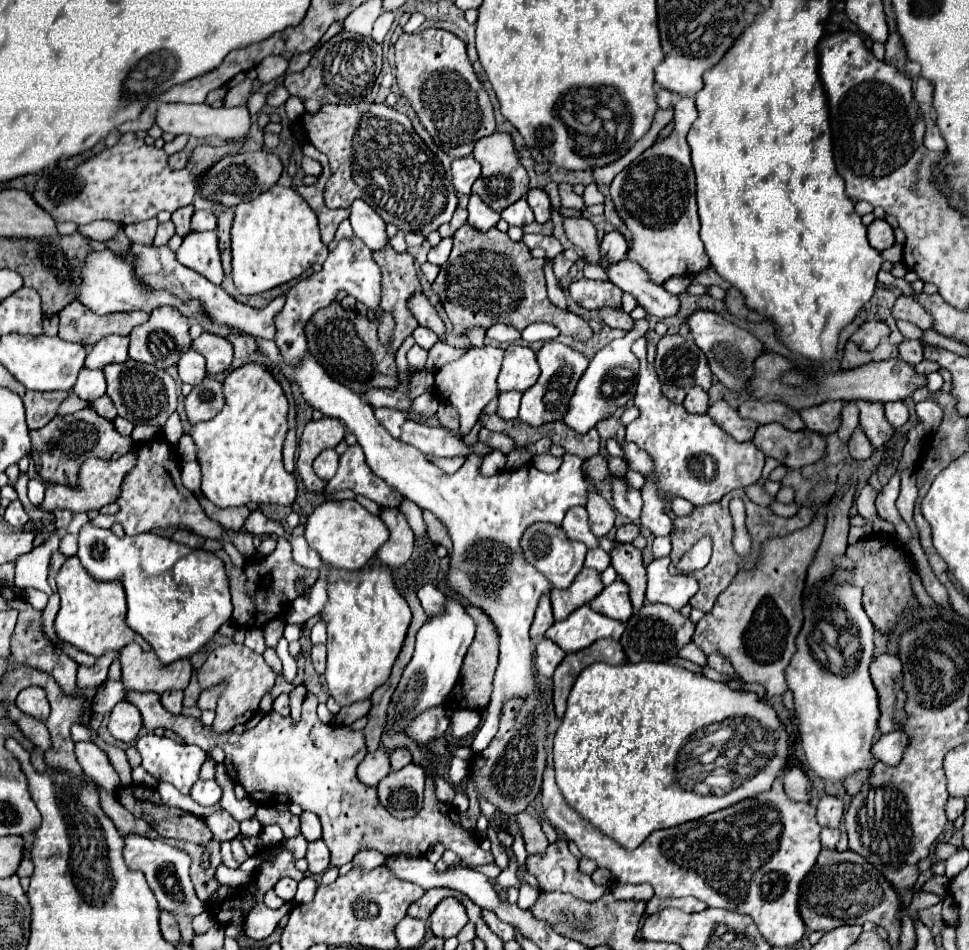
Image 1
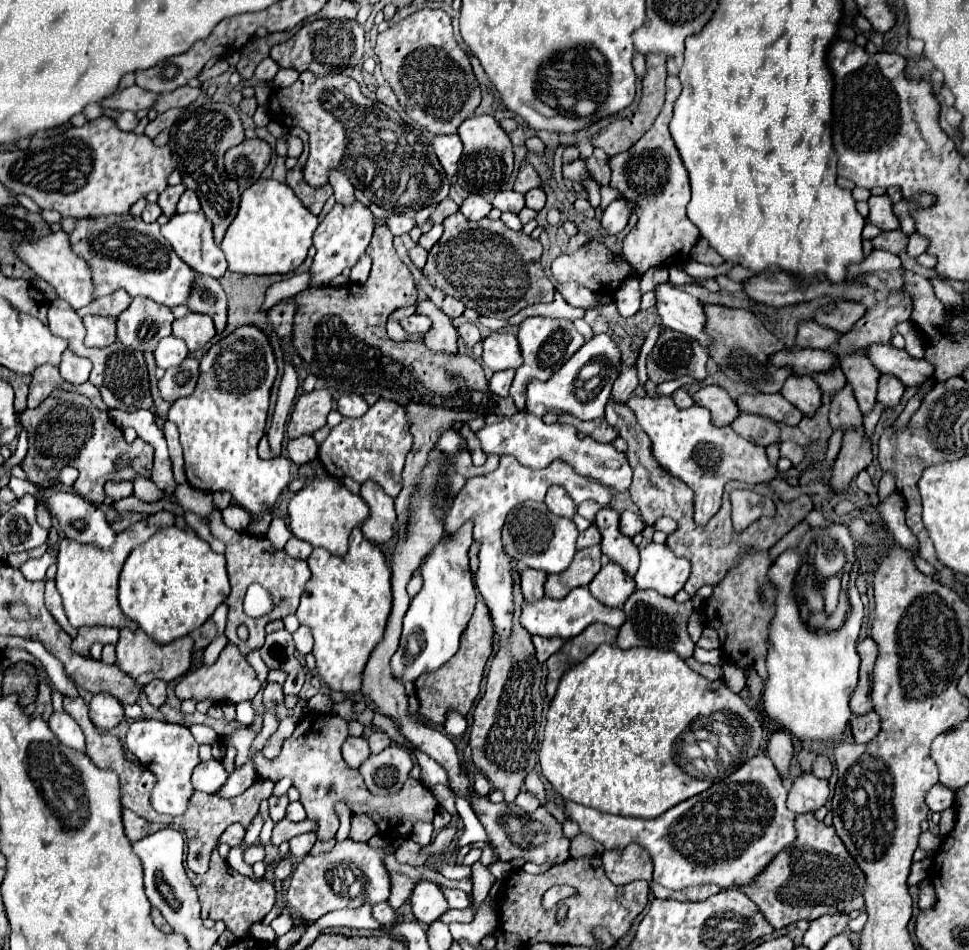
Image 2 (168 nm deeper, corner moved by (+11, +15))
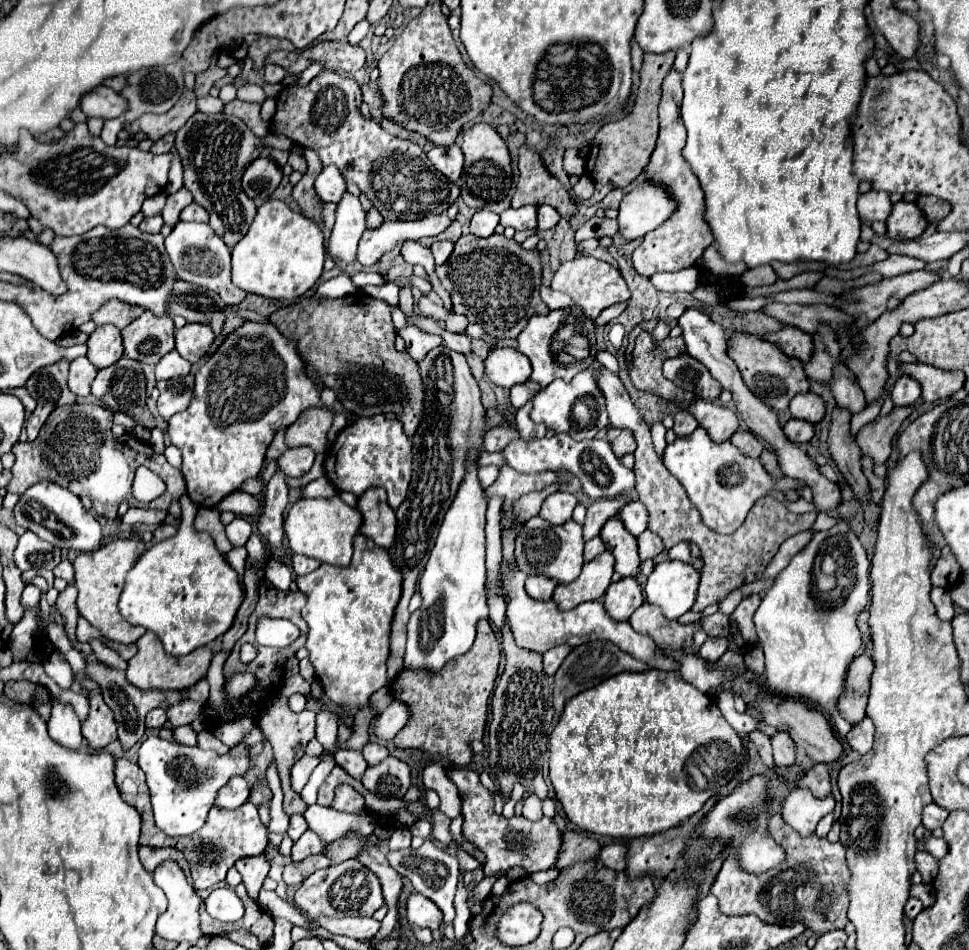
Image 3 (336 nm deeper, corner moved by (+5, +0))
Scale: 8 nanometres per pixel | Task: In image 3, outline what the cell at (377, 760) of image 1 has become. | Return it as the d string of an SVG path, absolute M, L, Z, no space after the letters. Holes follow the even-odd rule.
M341 748L337 754L335 754L335 762L343 768L343 770L347 770L353 778L357 778L357 780L361 780L361 776L363 776L363 772L367 770L367 762L365 762L365 758L363 758L363 754L361 752L357 752L357 750L347 750L347 748Z

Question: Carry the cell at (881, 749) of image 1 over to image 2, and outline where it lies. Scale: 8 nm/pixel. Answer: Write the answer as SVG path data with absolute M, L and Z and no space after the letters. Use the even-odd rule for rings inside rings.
M869 711L865 715L853 715L851 717L851 733L855 743L867 743L881 731L881 721L875 711Z

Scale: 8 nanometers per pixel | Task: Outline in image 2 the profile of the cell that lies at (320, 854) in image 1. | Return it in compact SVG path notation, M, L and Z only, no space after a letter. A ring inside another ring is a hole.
M303 833L303 835L297 835L297 837L291 837L289 839L289 851L291 851L291 855L295 857L295 859L303 859L307 853L309 853L309 849L313 847L313 843L317 841L317 835L315 833Z

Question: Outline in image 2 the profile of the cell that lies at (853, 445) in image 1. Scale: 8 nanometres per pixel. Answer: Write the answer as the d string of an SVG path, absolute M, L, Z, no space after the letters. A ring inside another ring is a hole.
M849 383L831 397L829 423L833 429L843 429L843 431L847 431L849 427L863 425L863 413L857 405L857 399L855 399Z

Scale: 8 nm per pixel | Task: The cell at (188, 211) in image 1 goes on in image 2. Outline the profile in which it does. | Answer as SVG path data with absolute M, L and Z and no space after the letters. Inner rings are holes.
M179 183L179 185L175 185L175 187L167 187L167 189L159 195L157 205L163 209L163 215L167 215L167 217L173 217L173 215L175 215L175 205L177 205L179 197L183 195L183 191L185 191L185 185Z

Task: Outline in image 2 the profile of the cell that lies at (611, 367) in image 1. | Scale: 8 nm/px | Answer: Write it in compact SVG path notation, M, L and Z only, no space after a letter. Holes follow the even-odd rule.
M595 335L549 381L531 381L527 385L527 411L537 417L543 417L545 413L565 413L579 421L603 417L611 385L617 379L615 363L619 363L619 347L609 339L609 335Z

